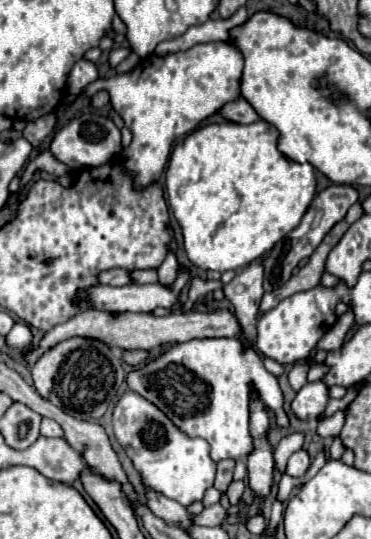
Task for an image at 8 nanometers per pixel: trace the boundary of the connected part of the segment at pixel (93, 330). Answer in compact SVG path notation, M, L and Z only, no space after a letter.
M211 310L211 312L175 312L169 316L153 316L153 314L111 314L111 312L79 312L67 322L55 326L49 330L39 346L31 352L27 352L27 362L33 364L51 344L57 344L59 340L67 340L71 336L95 336L97 340L103 340L111 348L157 348L157 346L171 346L171 344L183 344L193 338L239 338L241 326L233 312L229 310Z

